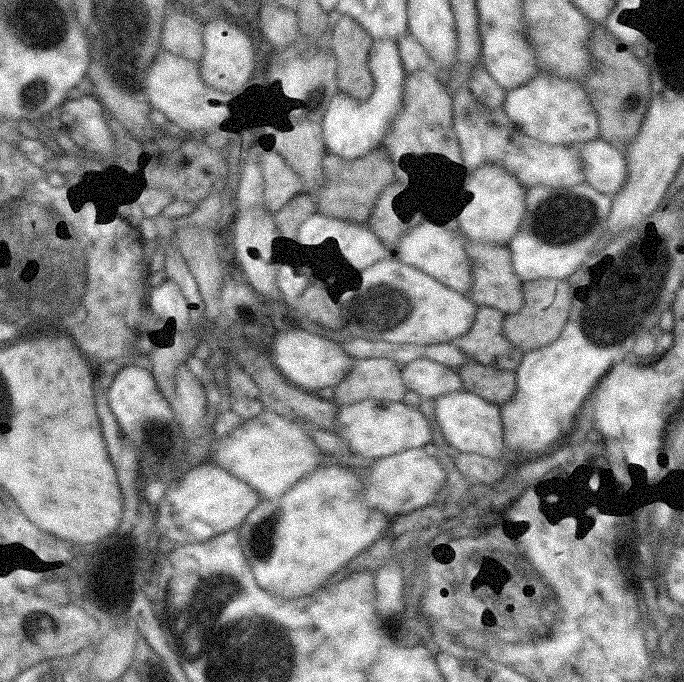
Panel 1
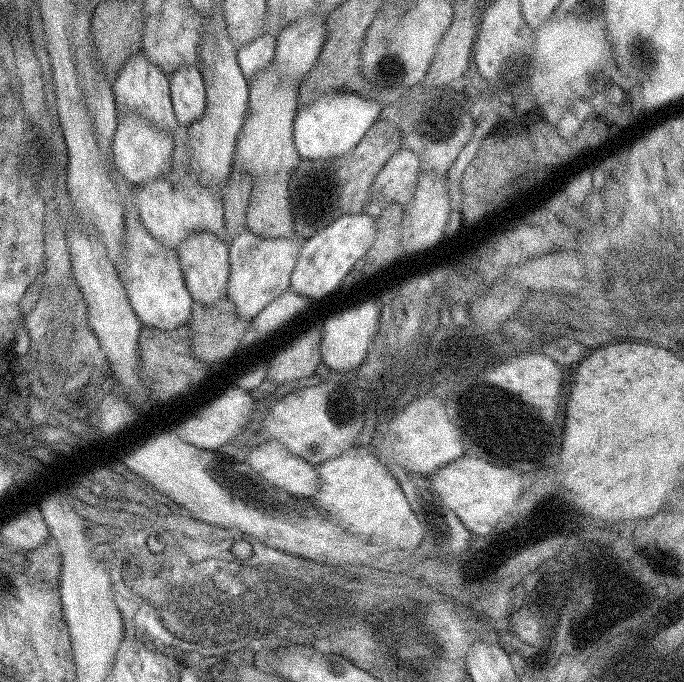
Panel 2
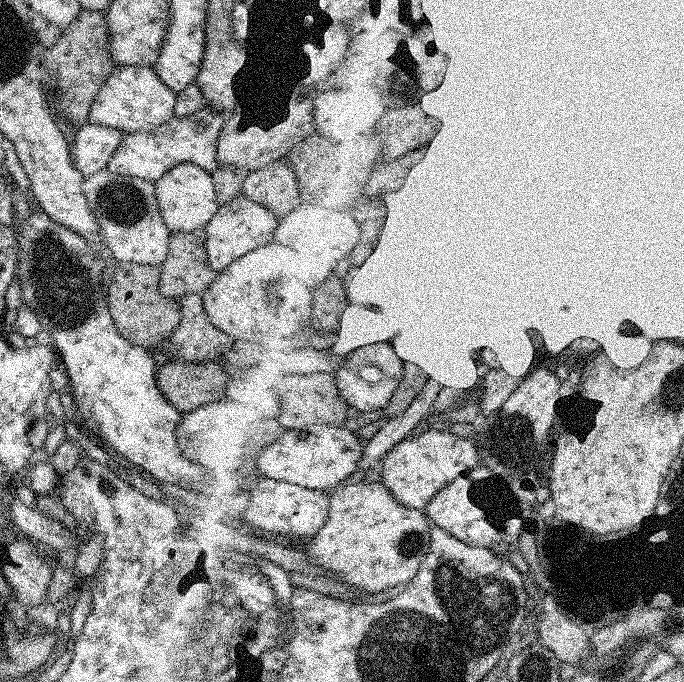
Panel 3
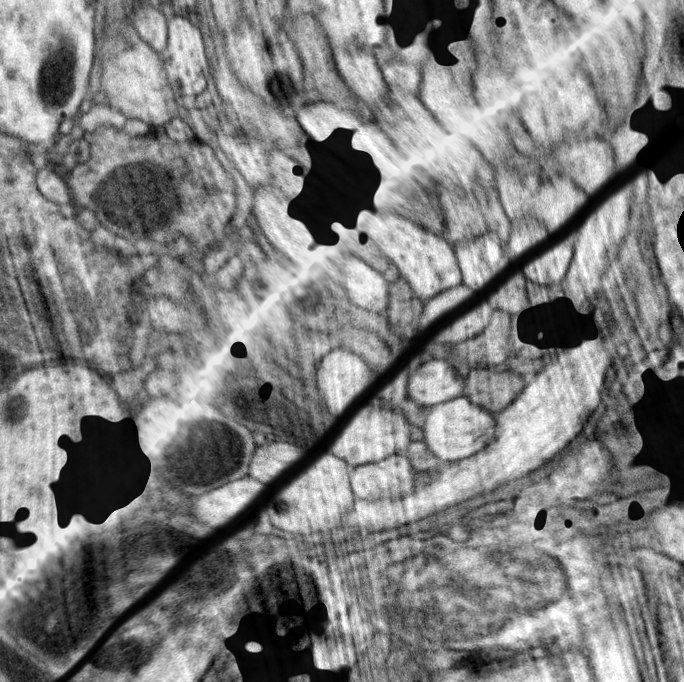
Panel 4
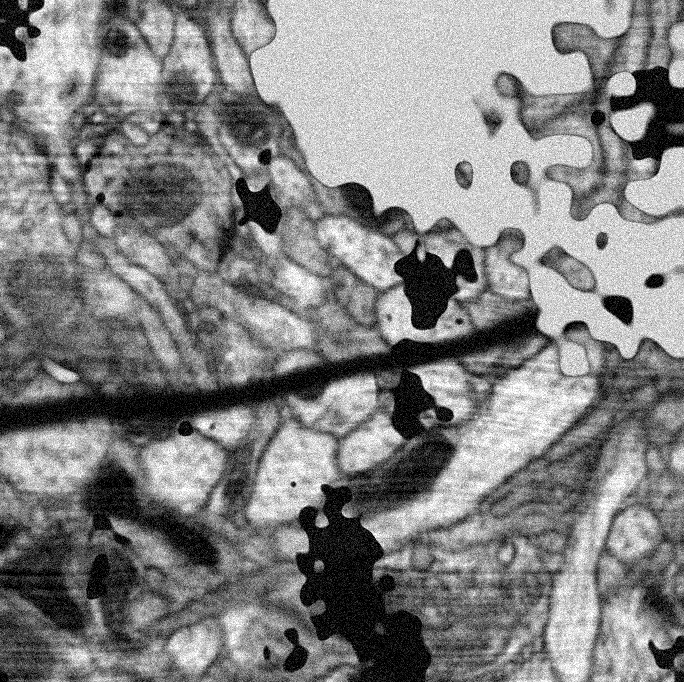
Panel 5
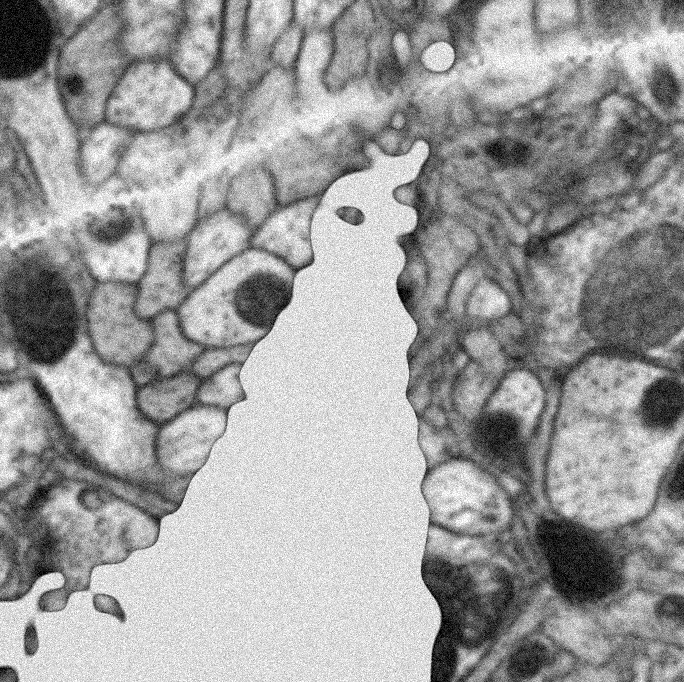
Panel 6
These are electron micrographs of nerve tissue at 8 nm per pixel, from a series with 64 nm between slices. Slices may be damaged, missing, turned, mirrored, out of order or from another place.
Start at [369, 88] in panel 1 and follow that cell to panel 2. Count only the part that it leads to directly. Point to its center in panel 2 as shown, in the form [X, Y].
[335, 72]

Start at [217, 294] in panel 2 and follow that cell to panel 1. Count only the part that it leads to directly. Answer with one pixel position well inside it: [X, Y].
[492, 204]

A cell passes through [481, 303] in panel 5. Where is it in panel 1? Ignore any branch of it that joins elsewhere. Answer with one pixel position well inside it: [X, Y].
[497, 287]

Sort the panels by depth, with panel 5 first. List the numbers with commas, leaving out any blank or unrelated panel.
5, 2, 4, 3, 6, 1

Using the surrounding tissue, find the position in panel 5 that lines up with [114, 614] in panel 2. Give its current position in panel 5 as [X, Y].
[551, 631]

